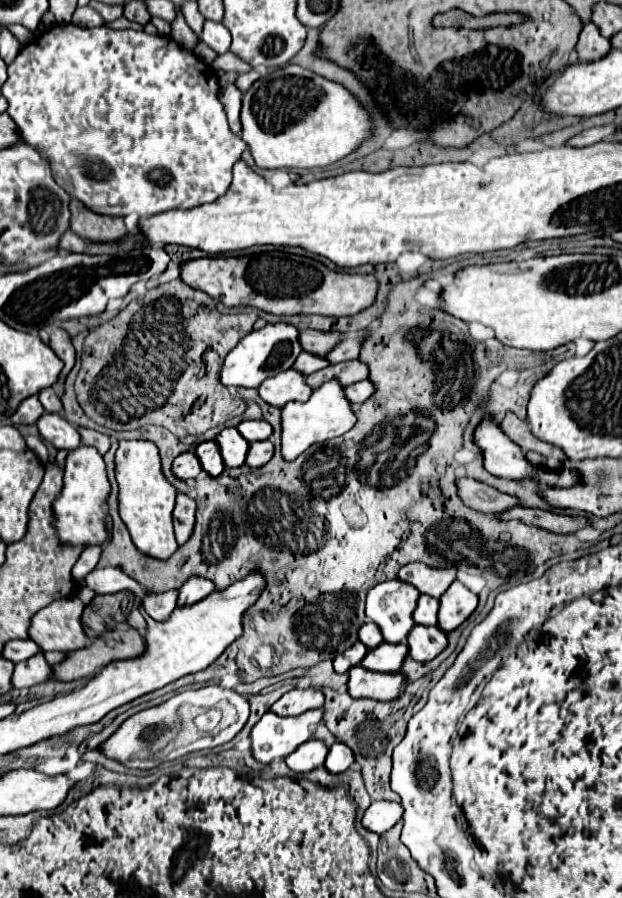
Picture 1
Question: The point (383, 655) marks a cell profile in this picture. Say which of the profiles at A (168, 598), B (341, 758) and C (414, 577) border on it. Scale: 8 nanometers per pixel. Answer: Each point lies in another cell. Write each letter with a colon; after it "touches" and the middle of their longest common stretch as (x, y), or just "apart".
A: apart
B: apart
C: apart

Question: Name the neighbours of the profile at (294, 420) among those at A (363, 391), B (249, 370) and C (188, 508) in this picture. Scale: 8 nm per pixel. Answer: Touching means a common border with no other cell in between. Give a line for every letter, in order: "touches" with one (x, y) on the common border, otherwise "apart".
A: touches (345, 397)
B: apart
C: apart

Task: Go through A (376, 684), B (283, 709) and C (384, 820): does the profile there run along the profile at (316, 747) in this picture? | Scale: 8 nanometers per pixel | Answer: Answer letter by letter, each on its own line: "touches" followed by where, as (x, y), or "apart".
A: apart
B: apart
C: apart

